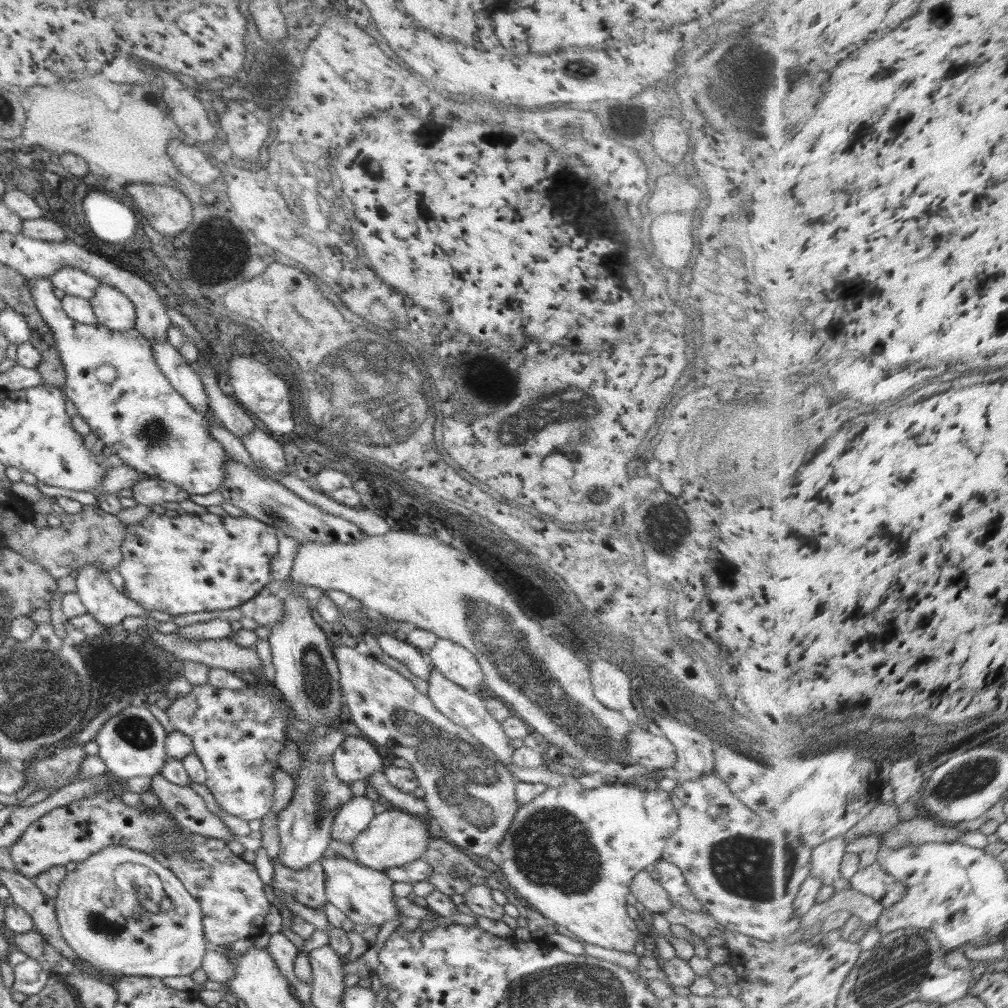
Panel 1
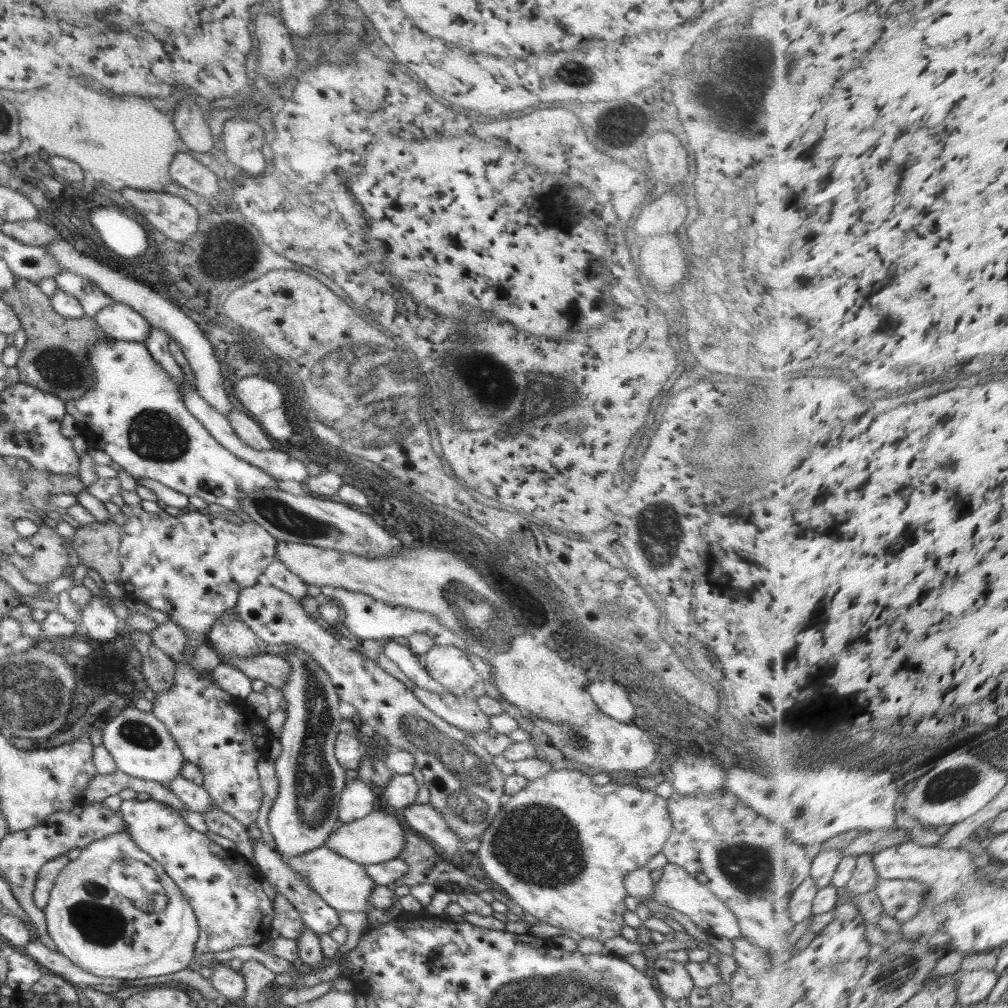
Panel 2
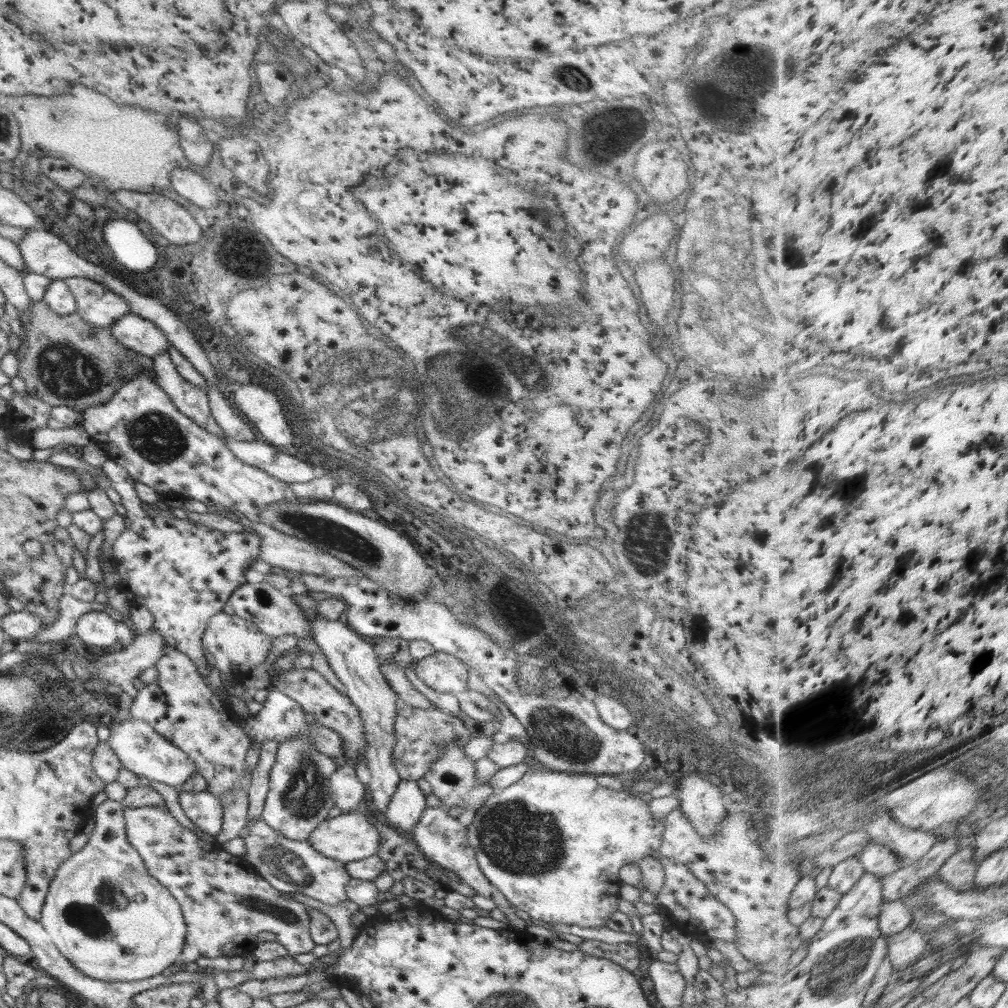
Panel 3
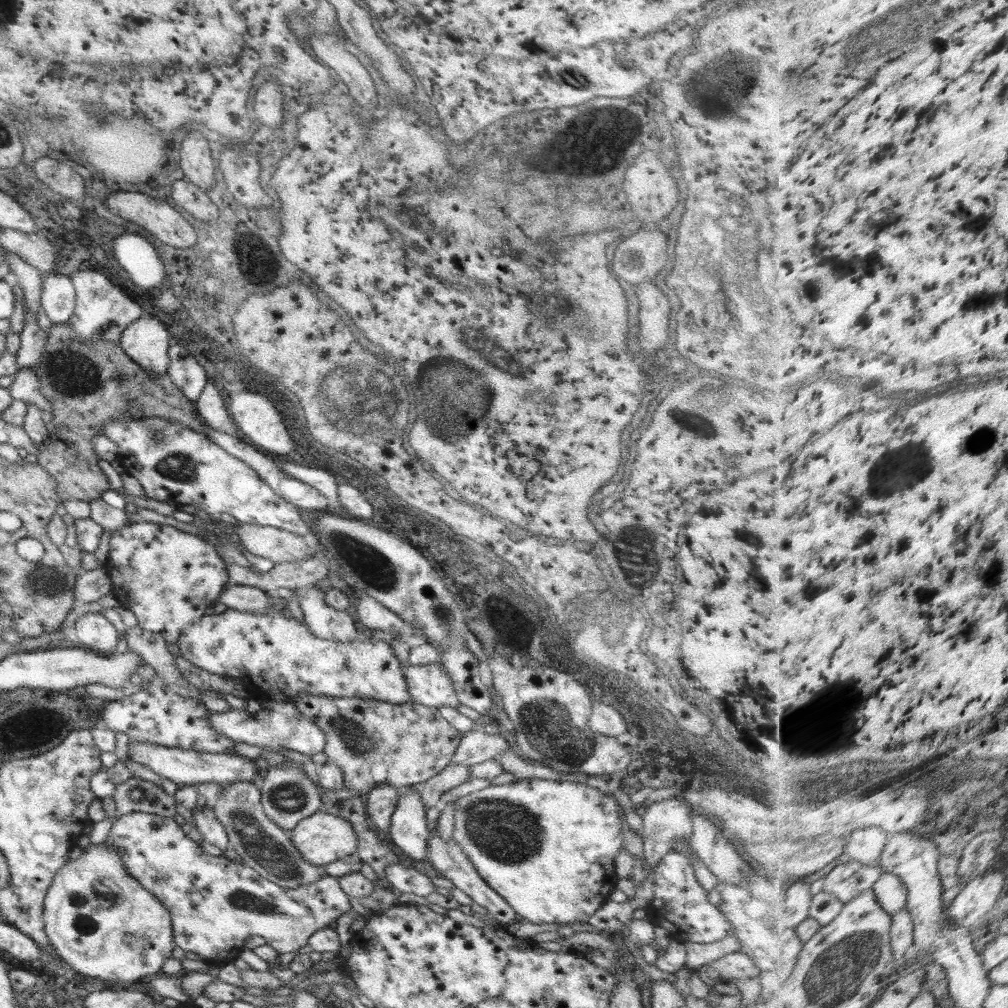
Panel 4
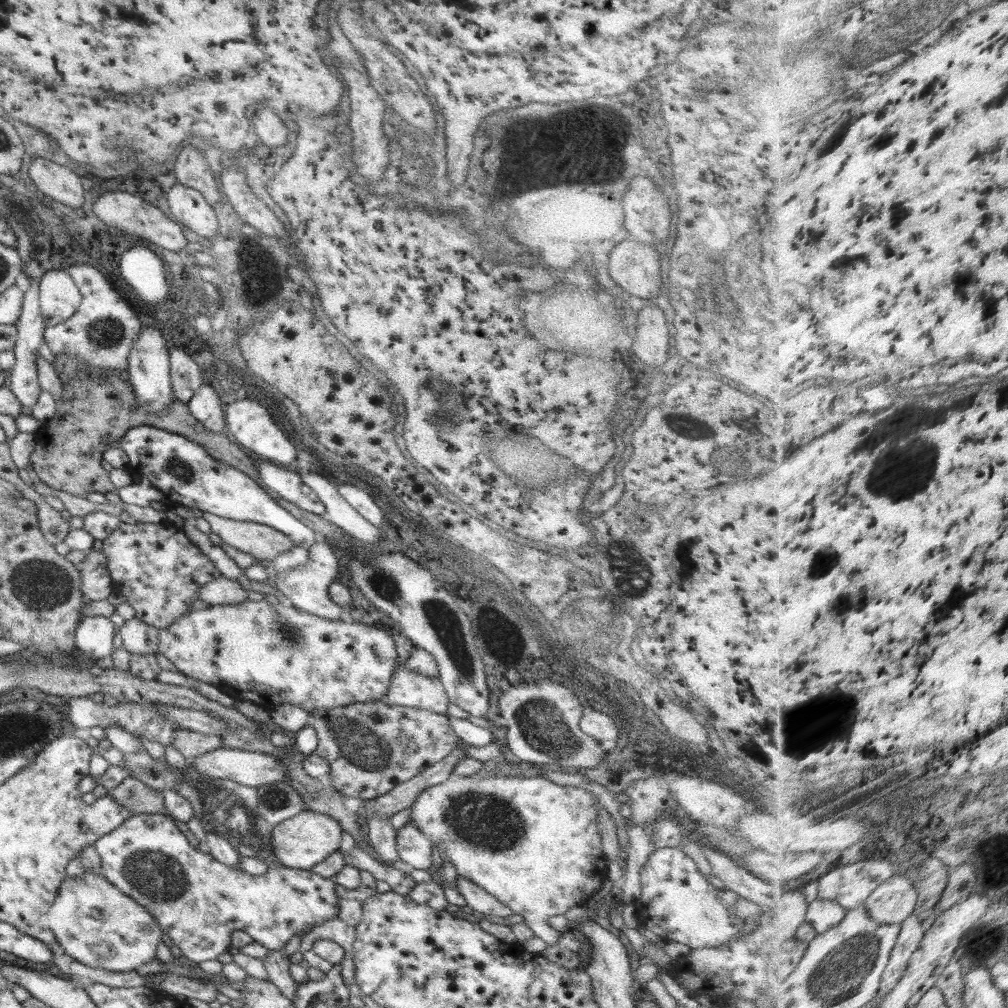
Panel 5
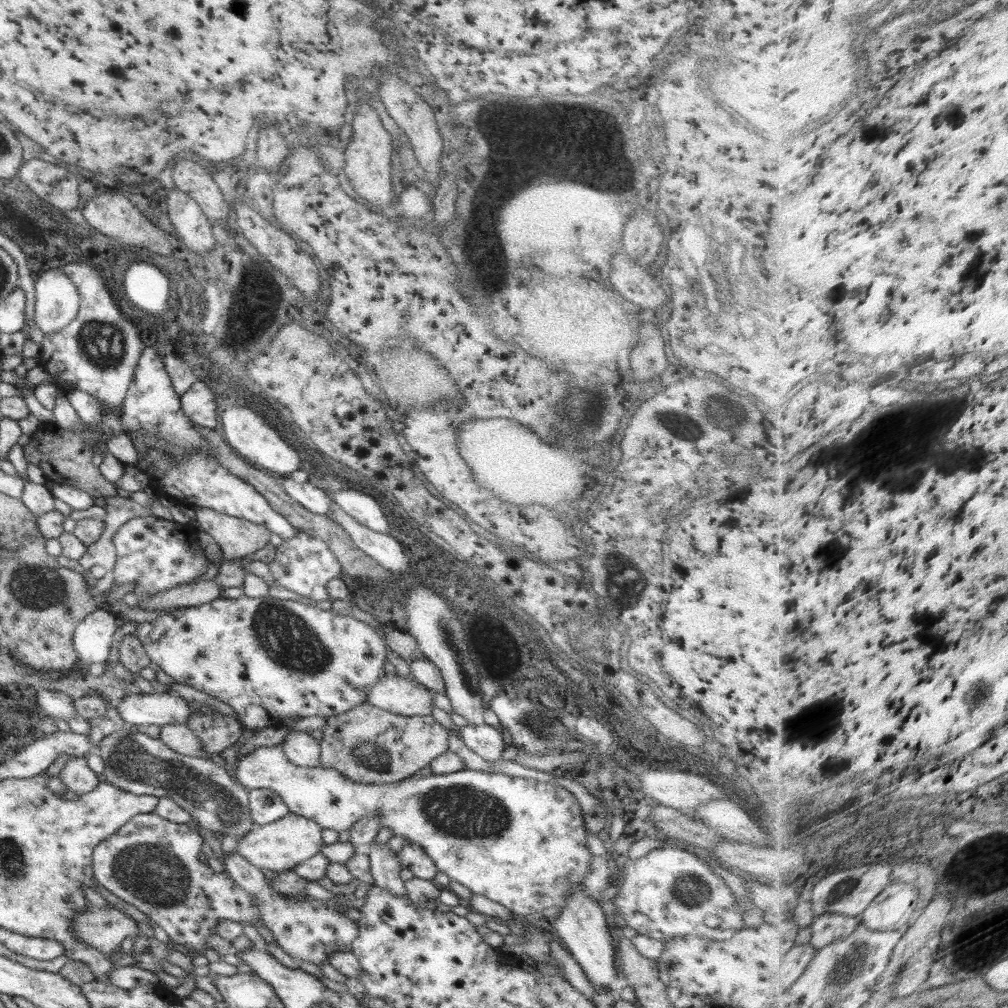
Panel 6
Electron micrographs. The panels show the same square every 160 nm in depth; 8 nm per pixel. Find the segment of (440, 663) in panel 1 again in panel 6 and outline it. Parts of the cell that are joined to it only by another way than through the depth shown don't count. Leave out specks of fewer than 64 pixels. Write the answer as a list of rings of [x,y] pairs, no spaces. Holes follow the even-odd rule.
[[[384,675],[368,692],[367,702],[402,716],[432,714],[433,692],[414,679]]]

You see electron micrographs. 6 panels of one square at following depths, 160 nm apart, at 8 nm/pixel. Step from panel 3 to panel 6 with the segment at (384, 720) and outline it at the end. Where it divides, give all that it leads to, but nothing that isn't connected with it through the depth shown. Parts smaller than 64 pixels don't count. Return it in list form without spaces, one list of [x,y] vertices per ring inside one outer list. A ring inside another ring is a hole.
[[[296,532],[296,536],[286,541],[276,549],[274,560],[269,564],[274,579],[278,581],[278,585],[283,586],[286,590],[292,590],[296,594],[309,598],[310,604],[312,601],[318,602],[322,600],[330,600],[326,585],[336,578],[340,573],[341,566],[336,560],[334,553],[318,538],[309,536],[304,532]],[[370,843],[368,858],[374,885],[388,889],[388,892],[399,897],[406,897],[405,881],[400,877],[400,870],[403,866],[387,843]]]

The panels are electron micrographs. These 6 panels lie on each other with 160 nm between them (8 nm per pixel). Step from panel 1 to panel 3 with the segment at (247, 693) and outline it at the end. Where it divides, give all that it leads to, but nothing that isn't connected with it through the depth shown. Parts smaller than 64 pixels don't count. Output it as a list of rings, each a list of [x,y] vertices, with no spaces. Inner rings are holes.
[[[167,645],[162,650],[163,653],[156,664],[157,679],[138,690],[130,709],[132,719],[148,723],[158,734],[183,750],[188,758],[194,761],[198,775],[207,783],[208,793],[212,793],[215,797],[223,796],[235,785],[247,790],[252,776],[248,774],[249,770],[246,770],[245,758],[252,742],[241,727],[242,718],[210,691],[193,660]]]

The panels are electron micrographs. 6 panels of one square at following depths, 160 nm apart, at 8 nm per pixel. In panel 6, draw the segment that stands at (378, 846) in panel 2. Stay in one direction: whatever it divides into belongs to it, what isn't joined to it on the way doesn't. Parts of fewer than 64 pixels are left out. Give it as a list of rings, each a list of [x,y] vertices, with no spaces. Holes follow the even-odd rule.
[[[289,813],[276,822],[257,825],[244,838],[239,839],[236,851],[260,870],[267,868],[275,873],[284,872],[321,852],[324,843],[322,829],[320,825],[308,818]]]

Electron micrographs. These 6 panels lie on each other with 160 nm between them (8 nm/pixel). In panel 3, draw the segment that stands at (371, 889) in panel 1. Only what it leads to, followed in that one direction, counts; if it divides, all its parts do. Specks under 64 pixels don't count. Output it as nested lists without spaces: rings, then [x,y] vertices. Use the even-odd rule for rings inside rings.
[[[262,816],[258,819],[247,818],[245,835],[240,837],[246,843],[245,860],[276,890],[282,893],[300,892],[330,906],[349,900],[345,886],[350,882],[351,876],[345,864],[318,853],[308,841],[298,842],[286,838],[268,826]]]

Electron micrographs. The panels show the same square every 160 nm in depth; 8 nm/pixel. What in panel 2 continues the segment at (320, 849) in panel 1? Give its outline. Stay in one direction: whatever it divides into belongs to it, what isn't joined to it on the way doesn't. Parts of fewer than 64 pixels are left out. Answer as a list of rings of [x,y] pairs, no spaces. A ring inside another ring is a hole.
[[[294,650],[285,656],[286,662],[292,667],[288,682],[281,690],[286,701],[287,717],[282,727],[280,744],[282,753],[275,761],[275,769],[279,789],[276,800],[268,813],[268,826],[275,840],[275,848],[281,856],[298,856],[309,850],[324,846],[339,821],[338,804],[346,784],[346,769],[340,766],[335,757],[335,740],[340,730],[344,729],[343,718],[338,711],[340,698],[329,674],[322,670],[310,654],[304,650]]]

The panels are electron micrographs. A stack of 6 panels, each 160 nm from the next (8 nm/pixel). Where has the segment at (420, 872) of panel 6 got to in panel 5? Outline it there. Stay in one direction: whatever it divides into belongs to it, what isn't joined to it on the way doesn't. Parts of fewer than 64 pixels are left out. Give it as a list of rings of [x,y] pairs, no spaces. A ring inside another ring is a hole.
[[[412,823],[399,828],[395,836],[399,857],[412,869],[433,871],[432,847],[429,838]]]

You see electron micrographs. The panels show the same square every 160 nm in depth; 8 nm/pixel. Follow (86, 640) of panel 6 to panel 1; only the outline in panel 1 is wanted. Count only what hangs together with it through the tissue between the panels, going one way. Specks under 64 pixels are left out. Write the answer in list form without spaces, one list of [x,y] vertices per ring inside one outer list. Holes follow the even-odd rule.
[[[84,566],[76,570],[76,590],[79,599],[105,628],[120,625],[126,616],[148,618],[148,613],[136,601],[119,592],[96,566]]]

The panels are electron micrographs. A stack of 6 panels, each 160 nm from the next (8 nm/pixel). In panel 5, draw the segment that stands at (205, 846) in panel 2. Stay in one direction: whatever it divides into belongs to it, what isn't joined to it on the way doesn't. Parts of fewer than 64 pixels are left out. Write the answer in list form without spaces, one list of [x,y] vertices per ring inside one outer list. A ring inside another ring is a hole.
[[[134,814],[118,828],[100,837],[94,846],[101,858],[102,874],[154,917],[164,934],[182,950],[184,961],[190,964],[217,960],[231,946],[235,930],[247,932],[268,950],[280,951],[294,936],[305,932],[307,926],[320,926],[339,913],[339,896],[334,881],[311,870],[288,868],[282,864],[268,868],[261,875],[234,870],[218,862],[210,853],[203,853],[192,846],[175,825],[172,816]]]

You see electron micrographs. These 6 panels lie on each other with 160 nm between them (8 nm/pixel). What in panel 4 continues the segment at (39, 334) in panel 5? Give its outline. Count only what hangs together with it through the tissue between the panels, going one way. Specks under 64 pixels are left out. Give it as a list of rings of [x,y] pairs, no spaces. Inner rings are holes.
[[[5,251],[5,259],[10,269],[9,278],[22,289],[28,310],[37,318],[37,312],[41,306],[41,294],[43,291],[43,275],[38,268],[24,262],[17,254]],[[20,368],[16,379],[7,389],[13,400],[23,400],[26,404],[35,404],[40,410],[53,412],[50,401],[40,392],[40,381],[32,368]]]

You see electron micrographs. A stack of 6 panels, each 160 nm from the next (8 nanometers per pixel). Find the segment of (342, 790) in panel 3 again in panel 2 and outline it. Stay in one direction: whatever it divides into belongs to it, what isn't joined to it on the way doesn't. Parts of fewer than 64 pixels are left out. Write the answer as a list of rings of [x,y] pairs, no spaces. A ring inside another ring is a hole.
[[[360,779],[347,780],[338,804],[339,820],[344,823],[368,817],[377,804],[369,784]]]

